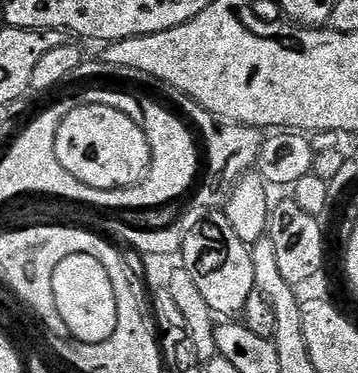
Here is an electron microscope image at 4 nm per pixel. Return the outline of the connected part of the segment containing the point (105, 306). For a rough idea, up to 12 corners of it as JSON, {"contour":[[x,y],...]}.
{"contour":[[89,253],[54,271],[65,330],[87,345],[114,335],[114,277]]}

